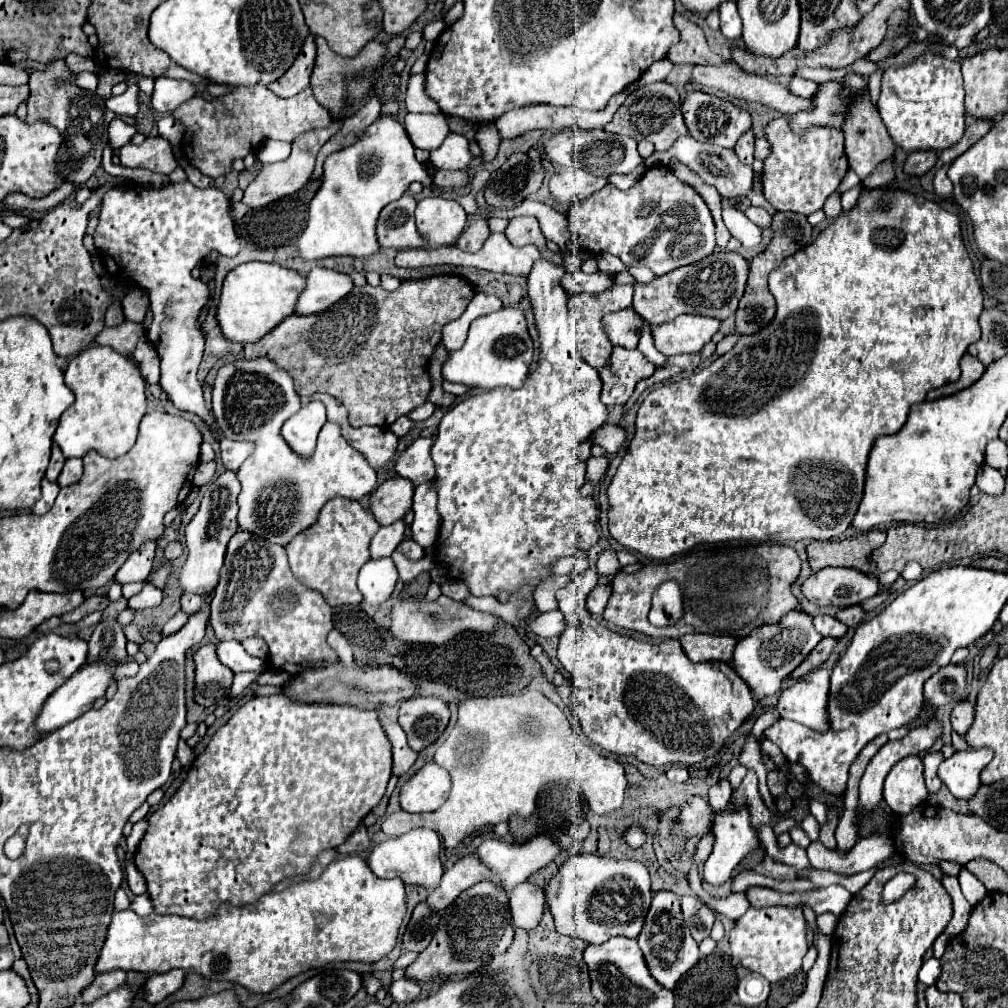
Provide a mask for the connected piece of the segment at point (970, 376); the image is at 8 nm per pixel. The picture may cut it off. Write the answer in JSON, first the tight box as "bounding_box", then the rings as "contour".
{"bounding_box":[940,353,986,395],"contour":[[[966,353],[960,361],[960,369],[962,369],[962,375],[958,381],[954,383],[948,383],[944,387],[940,387],[940,395],[952,395],[952,393],[958,393],[960,389],[966,389],[968,385],[972,385],[986,369],[986,365],[978,359],[978,357],[972,357],[970,353]]]}

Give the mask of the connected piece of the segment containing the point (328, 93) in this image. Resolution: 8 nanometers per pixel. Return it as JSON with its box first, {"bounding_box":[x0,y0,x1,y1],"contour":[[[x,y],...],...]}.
{"bounding_box":[310,37,388,119],"contour":[[[316,37],[316,47],[318,47],[318,55],[316,55],[316,65],[314,65],[314,71],[312,71],[310,87],[312,87],[314,97],[318,99],[318,103],[324,105],[334,119],[338,119],[340,113],[344,109],[348,109],[348,103],[354,105],[364,95],[368,95],[368,91],[374,85],[374,75],[380,69],[382,59],[386,57],[388,49],[386,49],[384,41],[374,41],[372,39],[370,43],[366,43],[366,47],[360,51],[360,55],[346,59],[346,57],[336,55],[328,47],[328,43],[324,41],[324,37]]]}

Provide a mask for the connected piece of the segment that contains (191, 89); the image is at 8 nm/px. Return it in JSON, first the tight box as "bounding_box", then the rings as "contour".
{"bounding_box":[152,77,196,113],"contour":[[[158,77],[152,93],[152,107],[160,113],[172,113],[178,105],[192,99],[196,93],[196,87],[188,81]]]}

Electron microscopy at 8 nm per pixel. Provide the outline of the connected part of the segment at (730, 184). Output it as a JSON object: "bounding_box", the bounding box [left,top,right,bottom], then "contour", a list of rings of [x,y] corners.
{"bounding_box":[646,135,776,215],"contour":[[[684,135],[684,137],[678,137],[678,139],[676,139],[676,143],[672,145],[672,149],[668,149],[668,151],[664,151],[664,153],[652,153],[652,155],[646,159],[646,165],[648,165],[648,167],[656,167],[656,165],[670,167],[672,157],[678,159],[680,163],[684,163],[690,171],[694,171],[704,183],[714,185],[722,197],[738,197],[738,195],[744,195],[744,197],[750,197],[753,206],[766,209],[770,215],[776,212],[774,207],[765,199],[762,192],[752,191],[752,177],[754,177],[754,171],[752,171],[750,165],[744,165],[744,163],[736,157],[736,151],[734,151],[734,149],[720,149],[718,145],[708,145],[708,143],[704,143],[704,141],[696,141],[692,135]]]}

